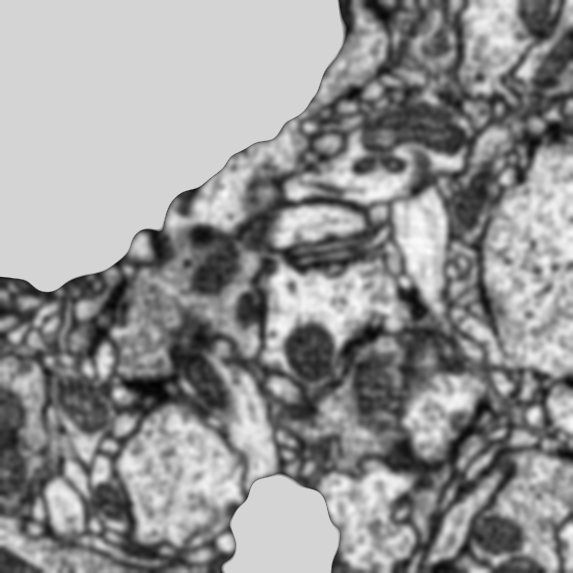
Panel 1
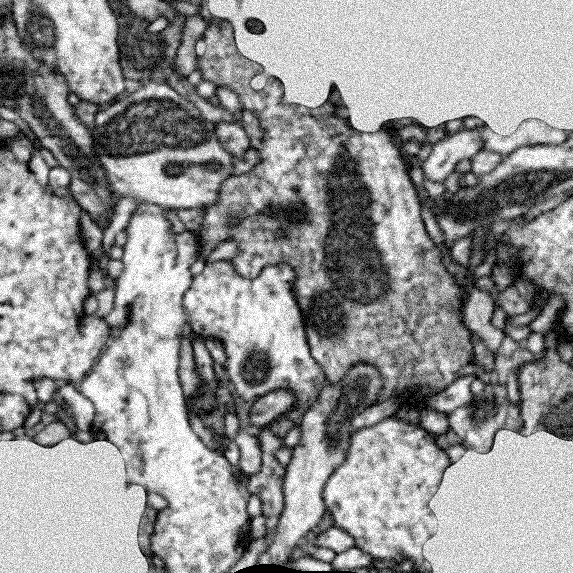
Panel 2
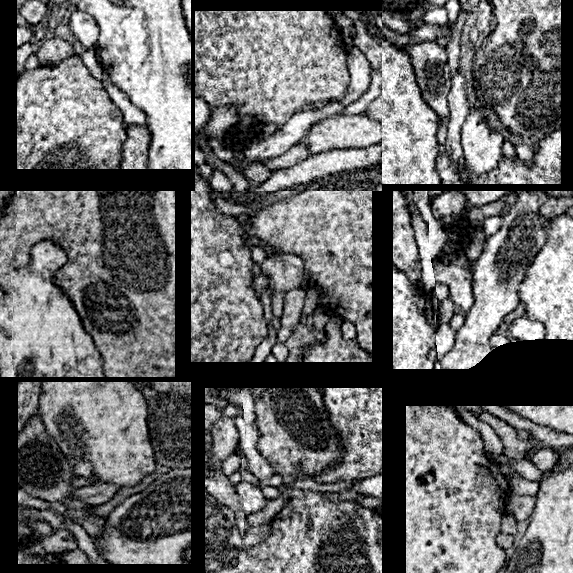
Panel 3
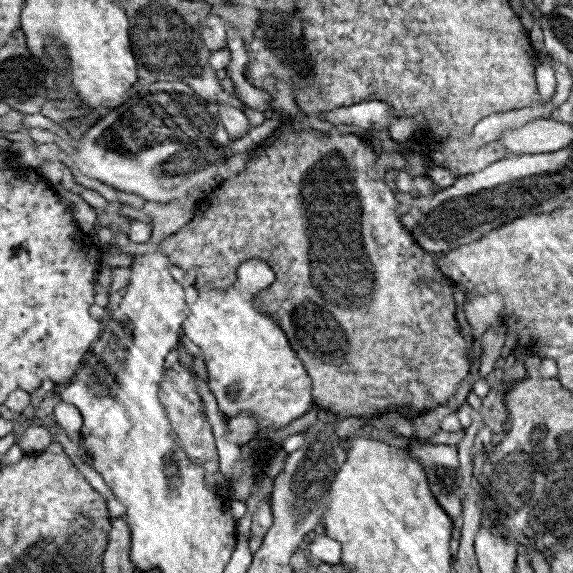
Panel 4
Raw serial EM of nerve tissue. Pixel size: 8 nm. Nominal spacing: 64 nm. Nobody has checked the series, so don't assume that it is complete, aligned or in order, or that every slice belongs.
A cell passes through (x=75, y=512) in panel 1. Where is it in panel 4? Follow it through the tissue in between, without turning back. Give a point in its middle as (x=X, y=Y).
(x=497, y=558)

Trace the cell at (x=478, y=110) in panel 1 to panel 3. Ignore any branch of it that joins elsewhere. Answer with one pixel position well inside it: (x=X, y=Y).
(x=102, y=493)

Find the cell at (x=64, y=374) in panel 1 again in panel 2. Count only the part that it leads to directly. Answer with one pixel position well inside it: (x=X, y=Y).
(x=478, y=424)

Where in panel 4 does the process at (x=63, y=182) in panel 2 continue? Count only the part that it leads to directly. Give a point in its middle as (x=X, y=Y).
(x=51, y=171)

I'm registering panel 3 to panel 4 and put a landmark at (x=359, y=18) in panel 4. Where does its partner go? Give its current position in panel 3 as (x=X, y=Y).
(x=372, y=392)

